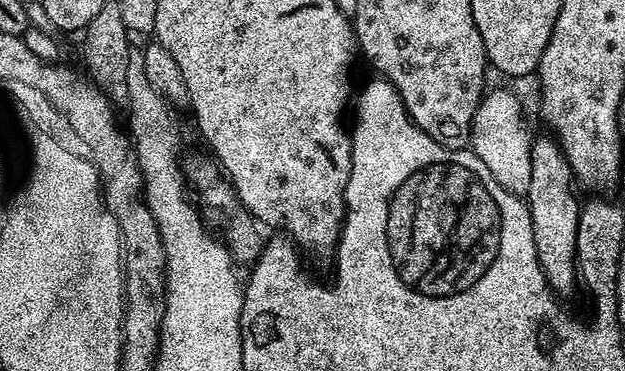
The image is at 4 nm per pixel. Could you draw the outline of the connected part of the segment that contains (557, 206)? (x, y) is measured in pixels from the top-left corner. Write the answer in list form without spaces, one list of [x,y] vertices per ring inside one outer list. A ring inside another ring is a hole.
[[[549,134],[532,139],[530,150],[530,180],[526,194],[527,206],[530,210],[533,226],[533,242],[537,246],[537,258],[541,262],[541,270],[545,274],[547,284],[552,292],[562,294],[577,284],[577,230],[579,229],[580,201],[573,194],[575,179],[571,172],[571,164],[565,158],[558,141]]]

